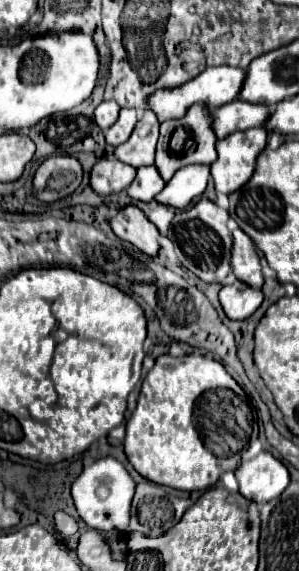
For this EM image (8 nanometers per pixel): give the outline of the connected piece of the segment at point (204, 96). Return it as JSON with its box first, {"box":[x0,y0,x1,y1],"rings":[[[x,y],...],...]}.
{"box":[147,66,245,122],"rings":[[[233,66],[207,68],[199,76],[195,76],[195,80],[189,80],[187,84],[181,84],[179,88],[161,88],[161,90],[151,92],[147,96],[147,106],[149,106],[149,110],[153,110],[157,114],[159,122],[183,116],[187,112],[187,108],[193,104],[209,104],[211,108],[217,108],[217,106],[223,106],[237,98],[243,78],[245,78],[245,72],[241,68],[233,68]]]}

